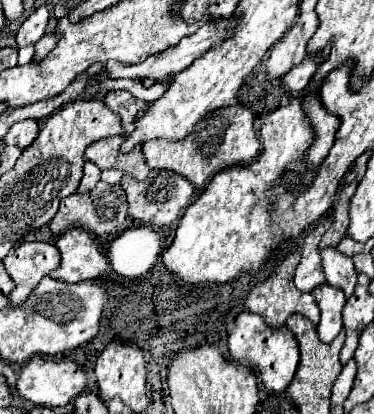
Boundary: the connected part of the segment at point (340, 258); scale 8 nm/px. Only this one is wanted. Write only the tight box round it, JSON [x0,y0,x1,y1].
[321,248,357,298]

